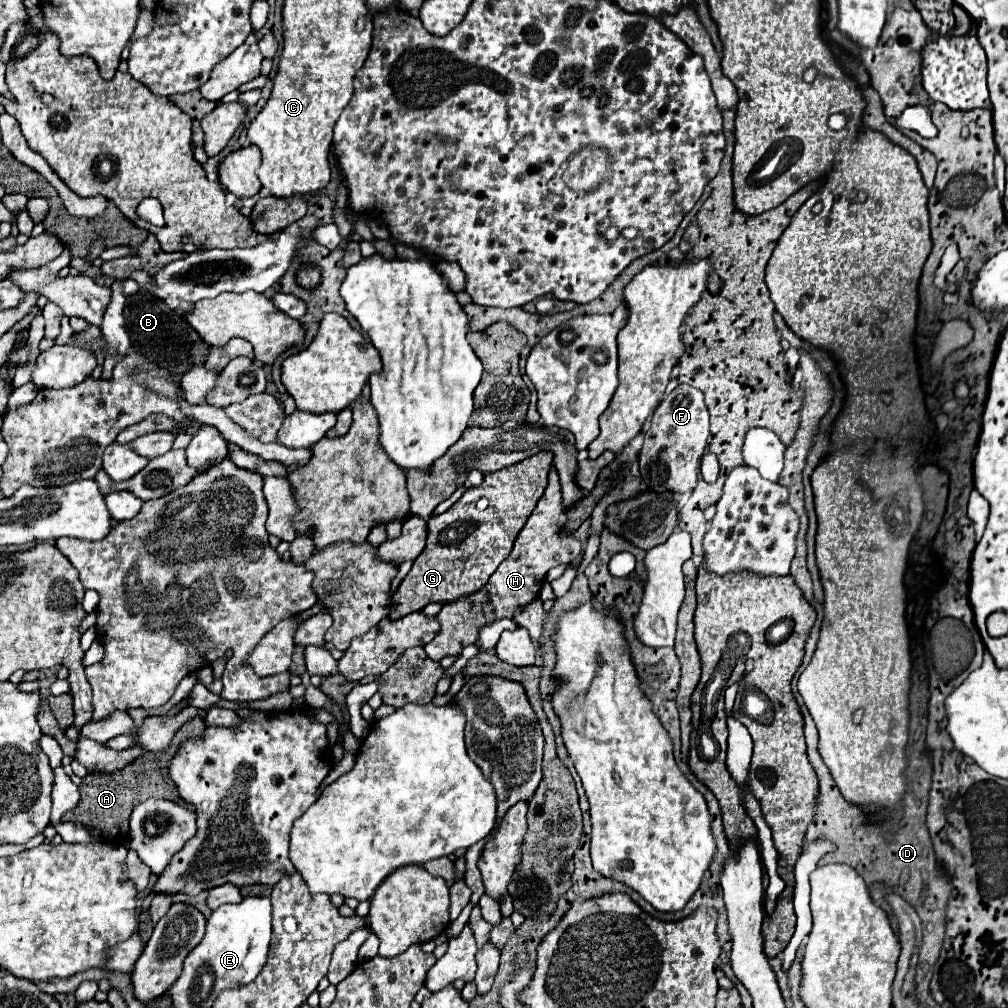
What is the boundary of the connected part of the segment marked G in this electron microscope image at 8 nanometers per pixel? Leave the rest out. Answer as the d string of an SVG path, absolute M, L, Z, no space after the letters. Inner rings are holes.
M537 452L523 462L485 474L481 486L469 488L447 512L431 516L427 520L425 550L415 558L413 568L393 594L389 620L419 612L431 602L447 604L481 590L487 584L489 576L497 570L497 566L509 556L517 534L543 496L543 490L547 486L547 472L552 463L551 452ZM481 498L489 500L485 510L477 508L477 502ZM459 524L467 524L465 540Z

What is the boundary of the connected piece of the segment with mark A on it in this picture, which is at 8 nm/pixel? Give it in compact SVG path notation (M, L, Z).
M146 751L119 772L87 774L79 786L81 788L81 802L73 810L63 814L61 822L77 822L77 824L83 824L87 828L95 828L103 842L113 844L113 846L123 846L123 842L127 842L131 810L139 802L143 802L147 798L165 798L165 800L171 800L177 804L183 802L181 796L177 794L175 782L169 776L169 762L171 760L167 758L167 754L163 756L159 752Z

